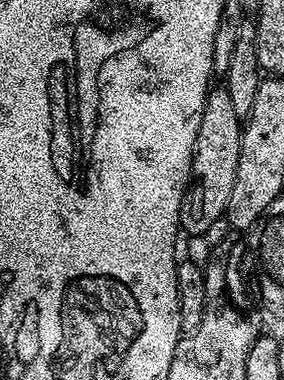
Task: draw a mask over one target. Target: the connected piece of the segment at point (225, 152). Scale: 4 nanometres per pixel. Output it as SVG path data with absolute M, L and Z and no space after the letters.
M223 85L209 90L202 113L202 125L198 125L198 141L192 158L192 178L184 193L180 210L180 229L185 236L206 235L210 225L226 215L230 201L230 189L234 189L234 177L238 173L240 156L240 132L242 121L234 113L230 93Z

